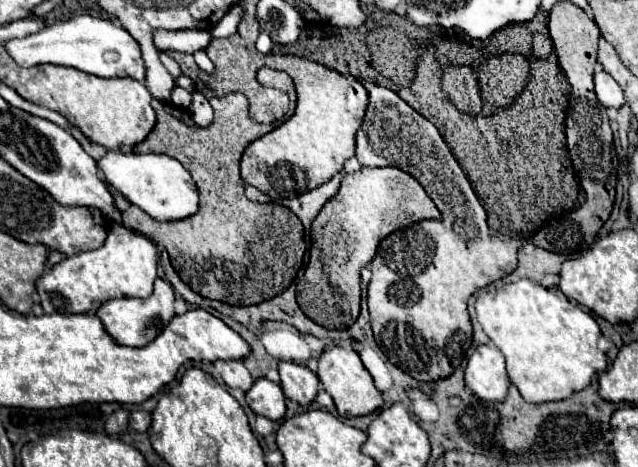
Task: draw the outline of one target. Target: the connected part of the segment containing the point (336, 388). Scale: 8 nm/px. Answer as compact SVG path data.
M332 346L332 348L324 350L320 360L318 360L318 372L316 374L318 374L318 380L324 386L324 390L332 396L336 410L342 418L364 416L364 414L378 410L384 404L380 390L376 390L372 376L368 374L360 356L354 350L346 350L340 346Z

